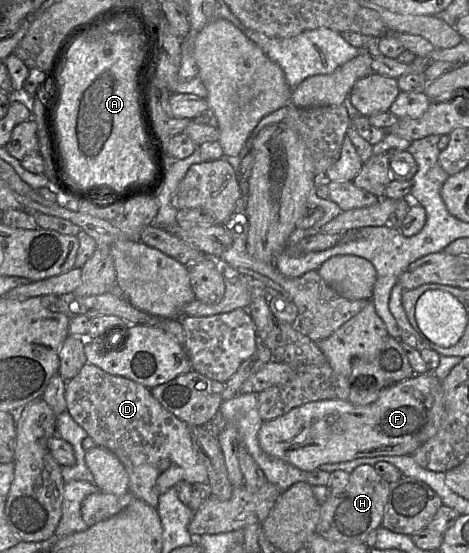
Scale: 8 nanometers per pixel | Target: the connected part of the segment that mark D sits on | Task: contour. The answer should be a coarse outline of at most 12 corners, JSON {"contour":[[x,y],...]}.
{"contour":[[87,362],[66,411],[152,508],[207,483],[191,428]]}

